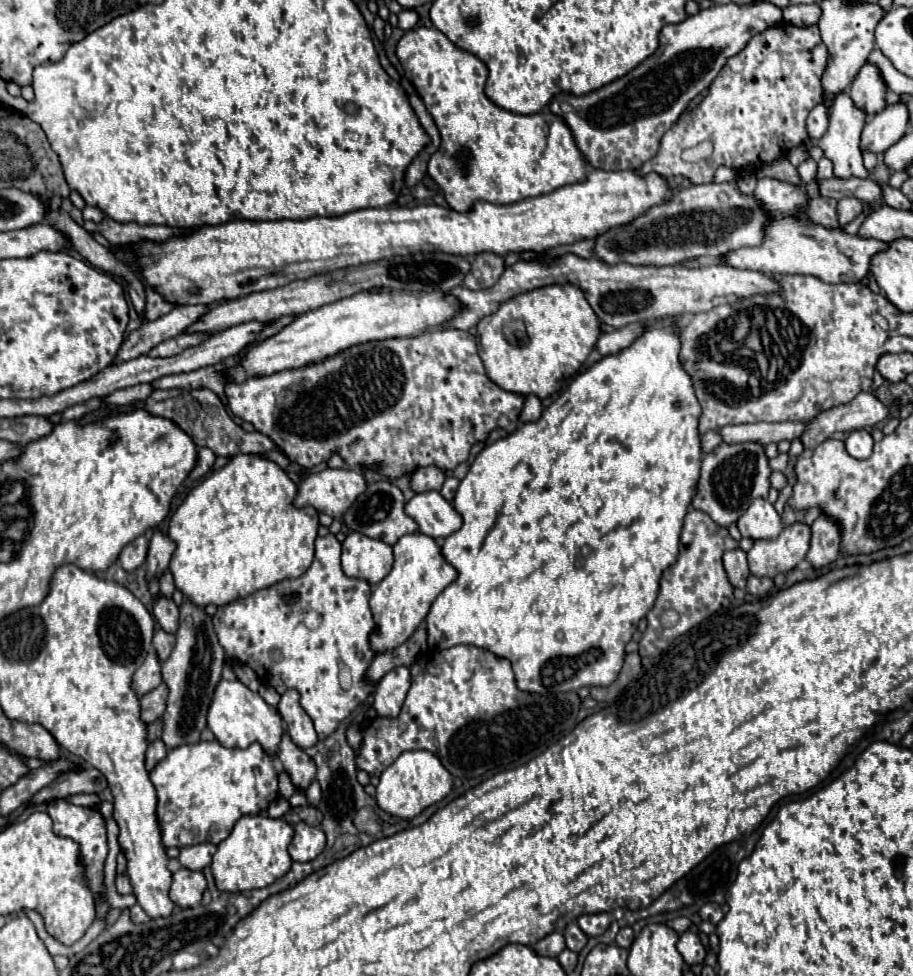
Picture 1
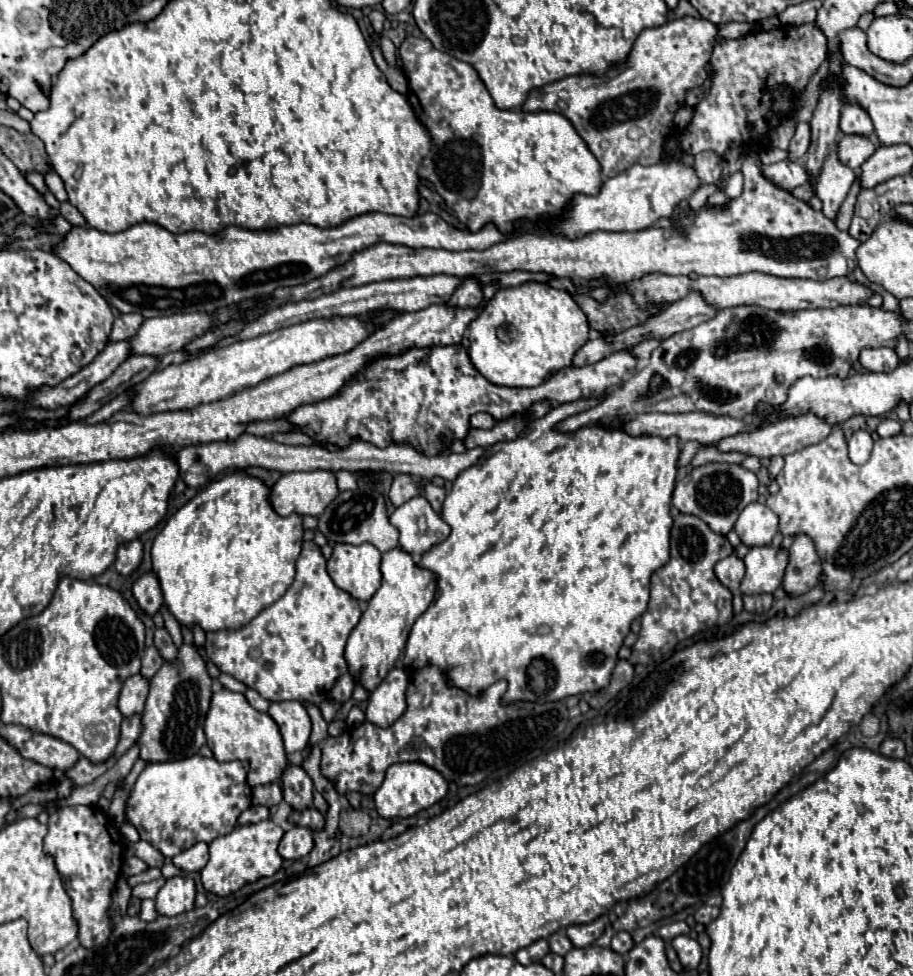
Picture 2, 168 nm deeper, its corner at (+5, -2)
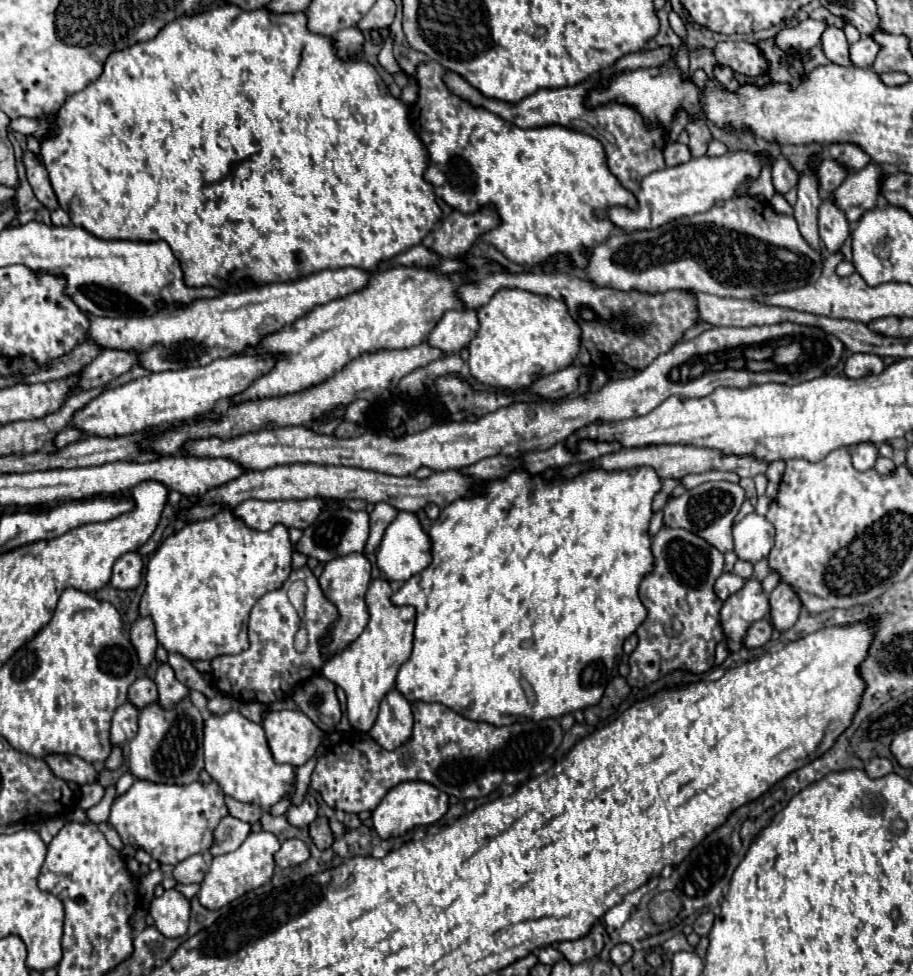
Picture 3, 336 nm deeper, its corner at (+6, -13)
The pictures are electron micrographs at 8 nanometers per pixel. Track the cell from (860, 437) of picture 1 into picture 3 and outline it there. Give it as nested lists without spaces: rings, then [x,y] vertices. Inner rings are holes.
[[[857,444],[851,448],[851,458],[853,458],[853,466],[857,470],[869,470],[875,466],[877,448],[875,448],[875,444]]]

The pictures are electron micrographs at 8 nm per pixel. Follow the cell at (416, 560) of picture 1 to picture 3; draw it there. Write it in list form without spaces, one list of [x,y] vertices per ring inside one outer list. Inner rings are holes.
[[[385,578],[371,582],[365,594],[369,622],[363,634],[351,646],[347,646],[341,654],[325,662],[325,666],[321,668],[321,676],[325,676],[327,680],[335,682],[337,686],[345,690],[347,718],[349,718],[349,724],[357,732],[369,732],[369,728],[373,728],[377,720],[377,712],[379,712],[379,702],[389,690],[393,690],[399,668],[411,656],[415,608],[391,604],[391,594],[393,594],[391,584]]]

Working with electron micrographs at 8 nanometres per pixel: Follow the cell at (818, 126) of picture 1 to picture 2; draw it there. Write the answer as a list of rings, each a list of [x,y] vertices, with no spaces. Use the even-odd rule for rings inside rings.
[[[798,123],[796,135],[790,141],[790,159],[796,161],[800,159],[810,147],[810,125],[808,123]]]

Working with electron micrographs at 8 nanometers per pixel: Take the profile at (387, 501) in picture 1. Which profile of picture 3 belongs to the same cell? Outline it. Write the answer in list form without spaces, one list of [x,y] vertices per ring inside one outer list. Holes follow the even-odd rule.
[[[345,508],[345,510],[335,510],[335,512],[321,512],[321,516],[317,516],[317,520],[309,528],[303,530],[303,536],[295,548],[307,558],[315,558],[321,564],[325,564],[337,556],[361,552],[365,548],[367,536],[369,536],[369,514]]]

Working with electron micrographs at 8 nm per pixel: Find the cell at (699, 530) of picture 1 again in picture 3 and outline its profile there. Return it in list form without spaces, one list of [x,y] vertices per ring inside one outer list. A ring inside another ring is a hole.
[[[663,526],[651,540],[653,570],[639,584],[639,598],[647,608],[647,618],[637,628],[637,648],[629,658],[629,686],[645,688],[665,674],[685,670],[701,674],[713,666],[715,646],[723,640],[719,610],[723,602],[713,592],[715,580],[723,572],[723,554],[697,534]]]

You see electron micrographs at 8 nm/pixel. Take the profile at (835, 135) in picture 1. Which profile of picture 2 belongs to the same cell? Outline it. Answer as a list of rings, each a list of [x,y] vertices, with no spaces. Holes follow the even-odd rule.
[[[838,147],[828,153],[826,161],[822,163],[822,173],[818,175],[816,195],[822,199],[822,213],[828,219],[836,217],[840,203],[846,199],[850,187],[854,183],[854,171],[846,169],[842,161],[838,161]]]

